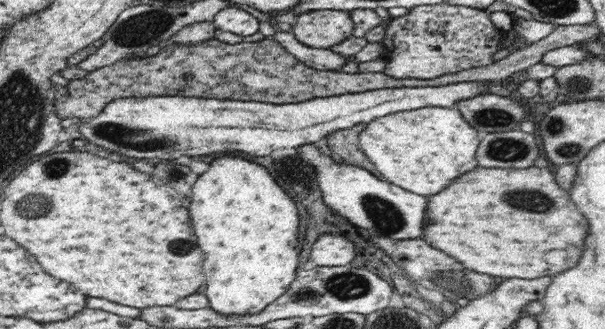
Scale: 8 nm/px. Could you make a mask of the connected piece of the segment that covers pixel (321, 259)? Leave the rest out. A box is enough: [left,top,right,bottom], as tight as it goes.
[309,232,355,267]

